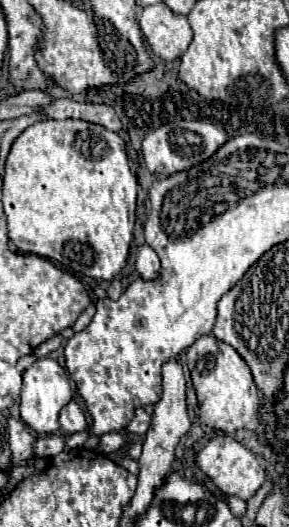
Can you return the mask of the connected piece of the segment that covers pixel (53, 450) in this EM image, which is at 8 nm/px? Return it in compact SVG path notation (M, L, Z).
M49 435L49 437L37 437L35 445L33 445L33 455L35 457L57 457L65 447L65 439L59 435Z

